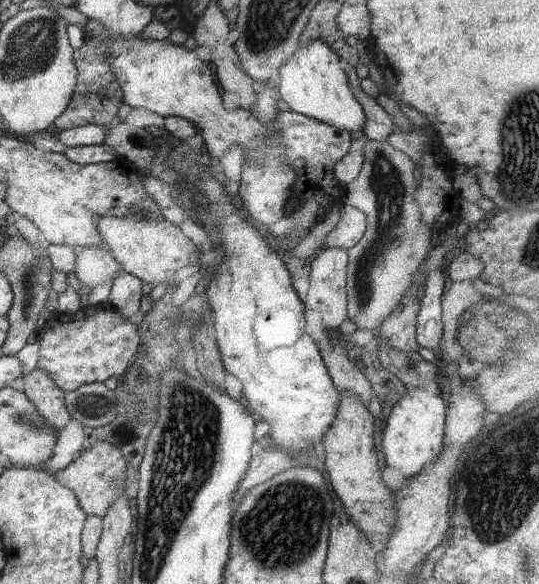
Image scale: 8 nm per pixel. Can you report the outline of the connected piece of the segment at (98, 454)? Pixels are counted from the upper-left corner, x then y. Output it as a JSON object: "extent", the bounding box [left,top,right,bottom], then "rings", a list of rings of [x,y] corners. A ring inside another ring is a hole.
{"extent":[53,441,126,518],"rings":[[[106,441],[96,442],[87,450],[79,452],[69,466],[56,470],[53,474],[60,485],[64,485],[76,494],[80,508],[87,517],[94,515],[104,518],[106,509],[118,498],[122,490],[120,485],[126,479],[126,461],[114,445]]]}

